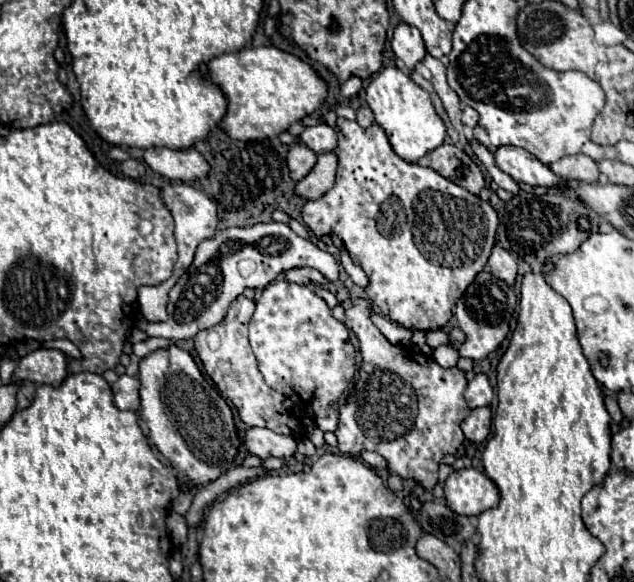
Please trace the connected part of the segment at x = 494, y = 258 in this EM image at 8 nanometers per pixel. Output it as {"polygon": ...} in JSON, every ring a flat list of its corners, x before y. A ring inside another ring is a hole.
{"polygon":[[499,245,493,247,491,257,489,257,489,267,491,273,499,279,503,279,507,285,515,285,515,277,517,277,517,261,513,255,509,255,505,249,501,249]]}

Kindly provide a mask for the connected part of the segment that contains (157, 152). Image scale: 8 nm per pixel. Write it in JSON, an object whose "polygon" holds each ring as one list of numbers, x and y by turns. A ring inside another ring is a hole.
{"polygon":[[151,147,145,149,145,163,169,177,169,179,179,179,179,181,193,181,201,179,209,173,209,165,201,157,199,151,193,147,189,149,167,149,167,147]]}

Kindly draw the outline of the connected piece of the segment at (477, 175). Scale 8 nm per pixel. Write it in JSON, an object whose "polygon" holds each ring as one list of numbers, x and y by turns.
{"polygon":[[439,145,417,163,431,167,433,171,443,175,451,183,471,191,473,195,479,195,479,191,485,187,481,167,463,151,461,145]]}

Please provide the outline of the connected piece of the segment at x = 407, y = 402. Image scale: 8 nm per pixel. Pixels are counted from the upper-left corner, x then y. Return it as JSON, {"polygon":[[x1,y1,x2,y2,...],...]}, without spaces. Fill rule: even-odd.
{"polygon":[[351,299,353,307,345,311,345,325,355,333,359,341,359,351,361,351,361,365,359,365,359,375,349,391,345,403,339,407,339,423,337,423,337,439,339,445,337,449,343,455,349,457,359,457,363,451,375,451,387,459,387,469,393,475,399,475,403,479,415,479,419,481,427,491,431,491,437,483,437,471,439,463,445,455,455,453,461,443,465,441,465,435,461,431,461,421,469,415,469,407,463,399,463,391,467,387,467,377,465,371,459,367,443,369,441,365,435,363,433,357,427,357,413,347,395,347,391,345,383,333,373,325,371,313,373,307,365,299]]}

